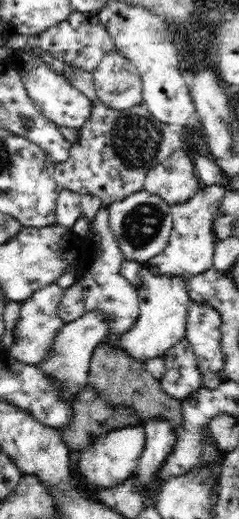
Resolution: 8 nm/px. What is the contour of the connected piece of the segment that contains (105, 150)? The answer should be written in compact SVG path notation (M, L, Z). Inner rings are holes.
M79 69L73 72L68 79L91 100L91 115L80 127L79 139L70 147L67 161L56 163L54 180L60 189L99 197L109 205L143 189L147 172L181 150L184 143L181 132L156 120L143 105L122 110L107 107L97 97L93 74Z

